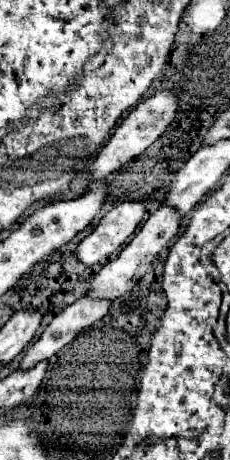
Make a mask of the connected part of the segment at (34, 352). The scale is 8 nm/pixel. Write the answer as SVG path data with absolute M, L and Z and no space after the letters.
M84 296L74 304L58 312L52 322L44 328L42 336L28 348L20 362L20 368L30 368L34 362L52 358L58 350L70 344L82 330L90 328L94 322L102 320L112 306L112 300Z

